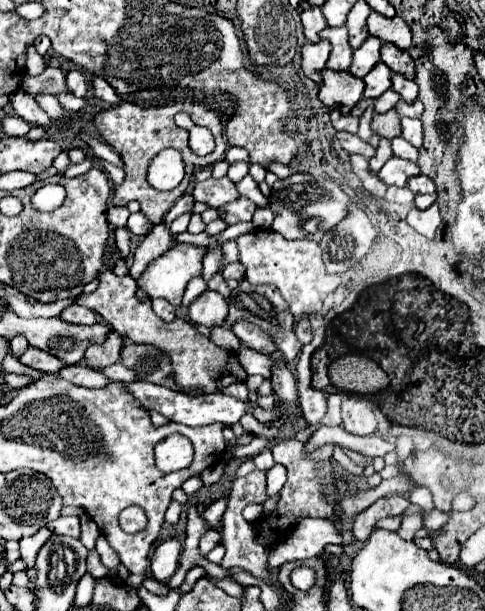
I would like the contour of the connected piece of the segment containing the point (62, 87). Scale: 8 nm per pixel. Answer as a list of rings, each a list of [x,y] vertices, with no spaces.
[[[47,67],[44,72],[38,74],[38,76],[24,74],[20,88],[32,92],[34,96],[36,96],[36,94],[60,94],[60,92],[70,94],[65,73],[61,68],[53,67]]]

